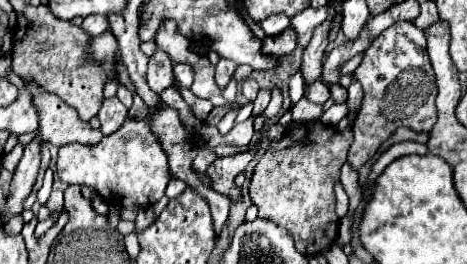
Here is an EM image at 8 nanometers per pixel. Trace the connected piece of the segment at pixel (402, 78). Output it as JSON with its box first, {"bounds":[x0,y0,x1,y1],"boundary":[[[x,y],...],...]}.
{"bounds":[347,21,437,169],"boundary":[[[401,21],[377,35],[371,47],[365,51],[361,65],[355,71],[359,83],[363,85],[365,97],[353,125],[355,141],[347,157],[353,169],[359,169],[367,159],[371,159],[377,153],[379,145],[397,127],[409,127],[413,131],[429,133],[437,123],[437,87],[429,55],[425,53],[425,43],[427,37],[423,29],[415,27],[413,23]]]}

